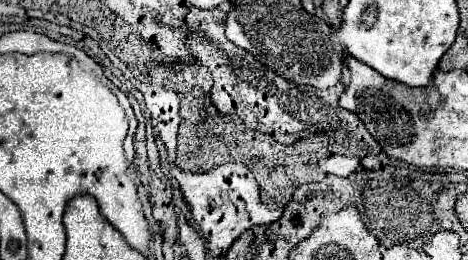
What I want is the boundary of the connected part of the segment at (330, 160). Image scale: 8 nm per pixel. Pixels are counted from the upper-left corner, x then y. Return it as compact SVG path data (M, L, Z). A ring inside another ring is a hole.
M331 155L327 159L321 159L317 165L323 173L337 175L337 177L347 177L361 167L357 157L341 157L341 155Z

